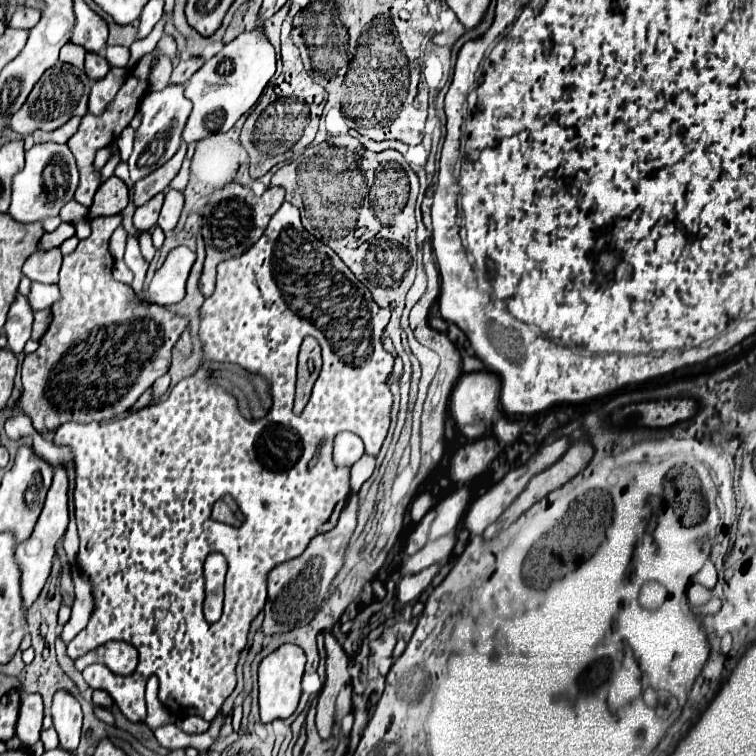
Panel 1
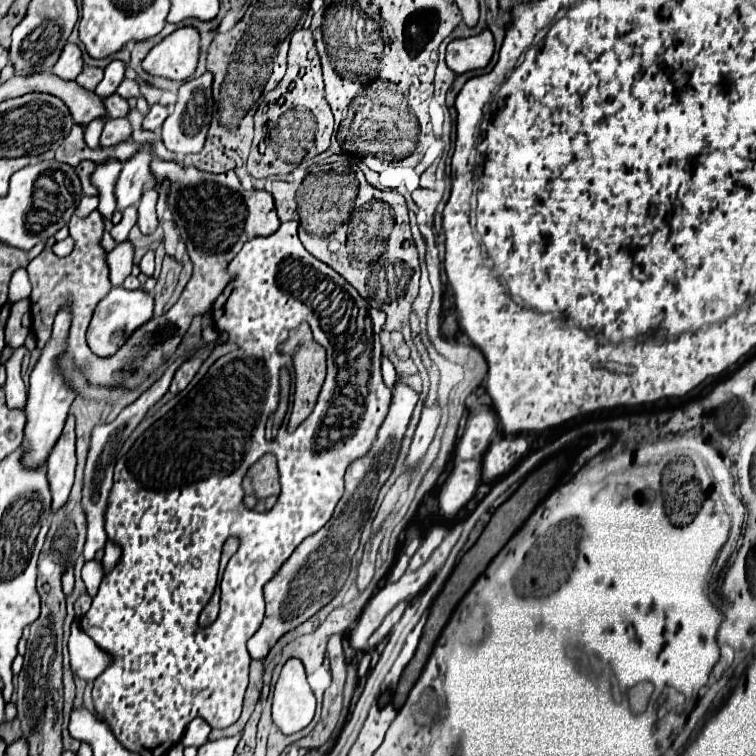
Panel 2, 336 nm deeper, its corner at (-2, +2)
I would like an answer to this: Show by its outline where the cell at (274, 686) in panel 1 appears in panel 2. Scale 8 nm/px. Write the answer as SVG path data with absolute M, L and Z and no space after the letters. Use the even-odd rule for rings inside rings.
M288 659L280 671L272 699L274 725L292 735L302 731L312 719L316 709L316 697L306 681L304 665L298 659Z

